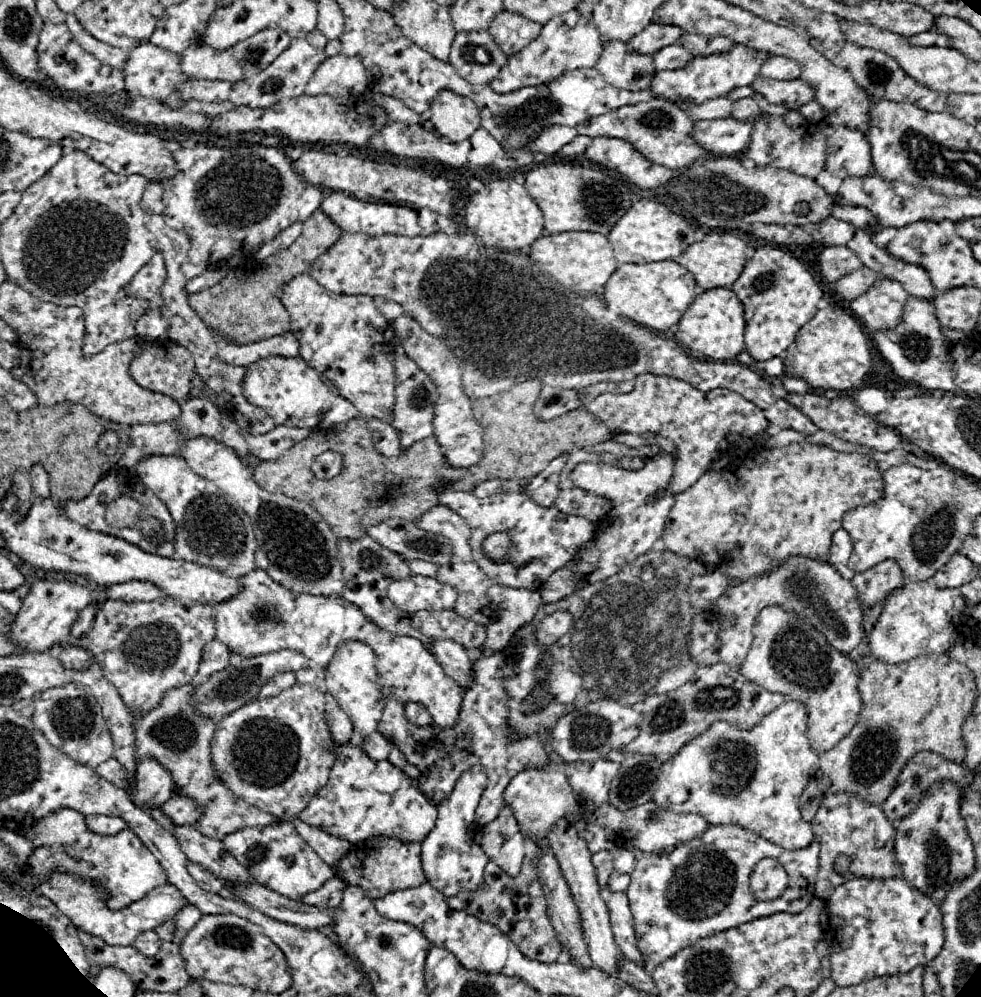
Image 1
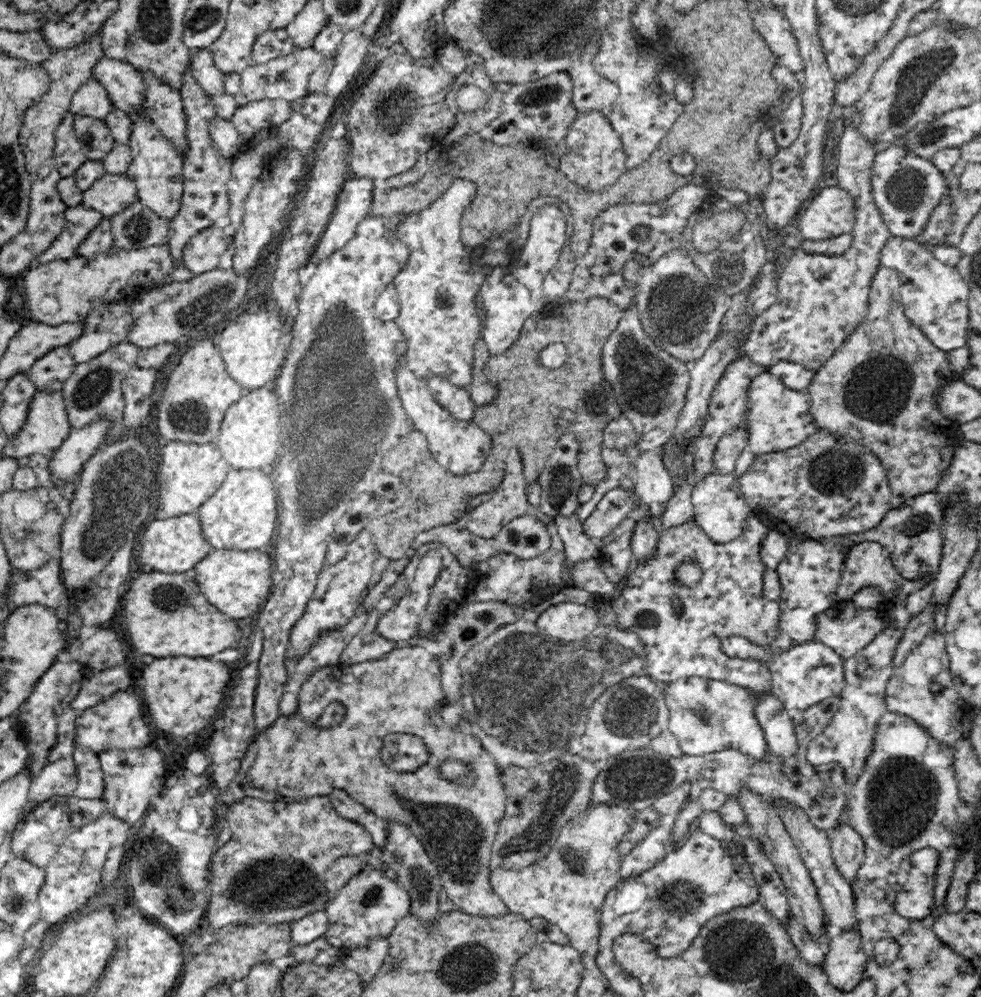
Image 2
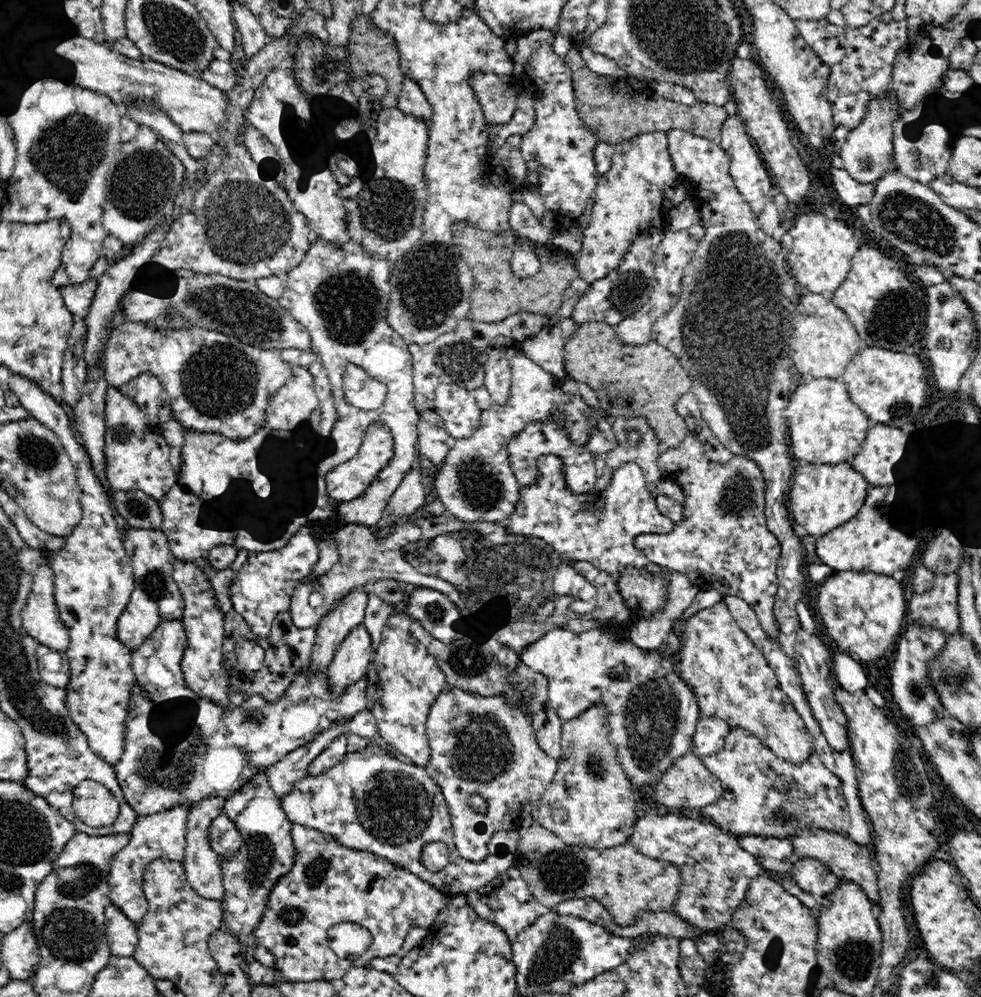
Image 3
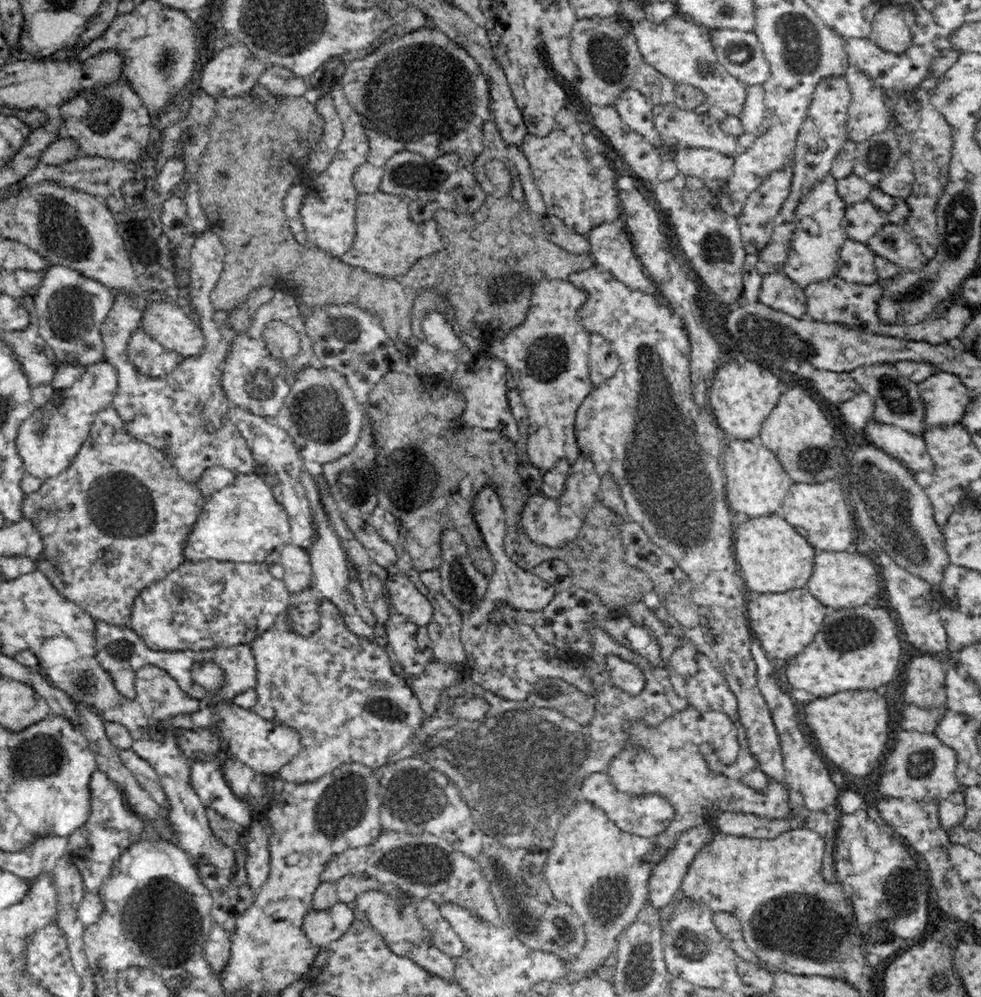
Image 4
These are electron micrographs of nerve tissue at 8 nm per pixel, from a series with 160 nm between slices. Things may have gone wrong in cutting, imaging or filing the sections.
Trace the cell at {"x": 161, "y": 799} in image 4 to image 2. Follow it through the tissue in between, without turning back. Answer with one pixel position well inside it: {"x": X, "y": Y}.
{"x": 920, "y": 625}

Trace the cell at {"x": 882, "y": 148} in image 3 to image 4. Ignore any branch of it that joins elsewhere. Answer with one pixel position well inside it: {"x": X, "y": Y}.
{"x": 777, "y": 291}

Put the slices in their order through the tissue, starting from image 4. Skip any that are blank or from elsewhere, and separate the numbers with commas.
4, 2, 1, 3

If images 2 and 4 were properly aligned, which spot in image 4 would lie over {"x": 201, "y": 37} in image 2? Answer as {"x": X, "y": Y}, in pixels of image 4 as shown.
{"x": 759, "y": 73}

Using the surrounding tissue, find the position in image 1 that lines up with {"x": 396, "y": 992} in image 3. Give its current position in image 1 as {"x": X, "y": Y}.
{"x": 855, "y": 987}

